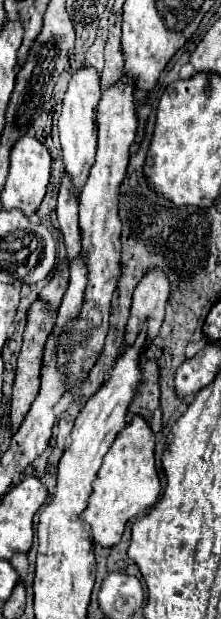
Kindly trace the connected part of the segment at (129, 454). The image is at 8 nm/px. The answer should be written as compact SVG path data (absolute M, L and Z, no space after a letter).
M134 415L122 435L116 437L110 451L106 453L104 463L94 481L94 493L90 495L88 507L82 513L82 519L92 525L94 541L102 547L112 547L120 543L126 523L132 517L142 517L158 501L162 483L156 469L154 445L156 437L154 431L150 431L148 421L140 415Z

